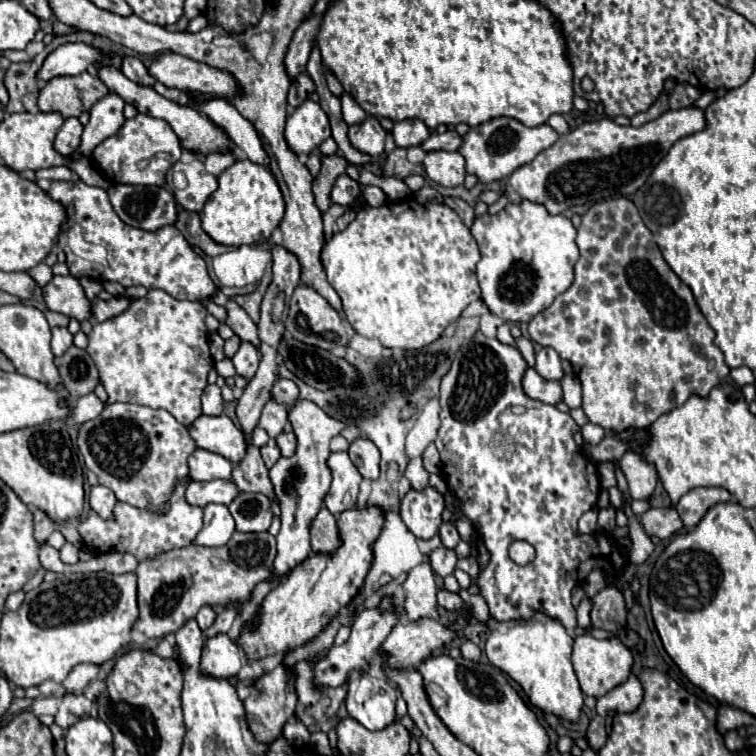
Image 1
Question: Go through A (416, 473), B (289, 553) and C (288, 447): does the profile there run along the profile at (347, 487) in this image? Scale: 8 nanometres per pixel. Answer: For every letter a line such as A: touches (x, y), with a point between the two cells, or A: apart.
A: apart
B: touches (331, 477)
C: apart

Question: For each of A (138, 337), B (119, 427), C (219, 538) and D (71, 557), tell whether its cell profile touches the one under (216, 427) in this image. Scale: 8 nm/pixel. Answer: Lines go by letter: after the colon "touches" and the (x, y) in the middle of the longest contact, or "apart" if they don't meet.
A: touches (194, 420)
B: touches (191, 437)
C: apart
D: apart

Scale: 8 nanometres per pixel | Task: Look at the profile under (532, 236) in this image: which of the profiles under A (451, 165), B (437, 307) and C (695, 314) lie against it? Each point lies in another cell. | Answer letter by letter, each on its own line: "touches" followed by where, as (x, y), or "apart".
A: apart
B: touches (478, 260)
C: touches (572, 280)

